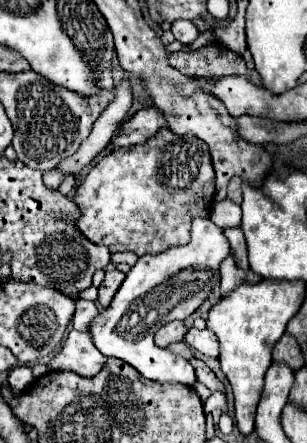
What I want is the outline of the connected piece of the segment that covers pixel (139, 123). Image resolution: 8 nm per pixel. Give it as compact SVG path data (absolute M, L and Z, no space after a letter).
M142 108L138 110L130 120L126 120L120 128L120 134L114 138L114 146L134 146L144 144L150 136L154 136L158 130L166 128L168 120L164 118L164 112L158 108Z

